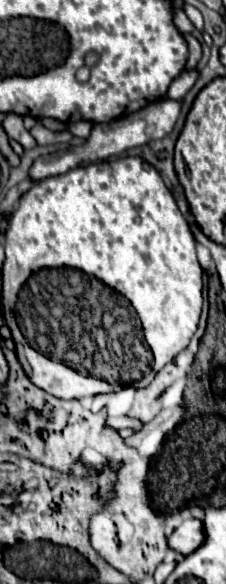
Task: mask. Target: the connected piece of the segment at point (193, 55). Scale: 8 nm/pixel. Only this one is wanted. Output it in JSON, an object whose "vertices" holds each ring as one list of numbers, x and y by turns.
{"vertices":[[184,34,184,40,186,40,186,44,188,44,188,62,186,62,186,70,192,70,196,64,198,64,198,60,202,57,202,44,191,34]]}

